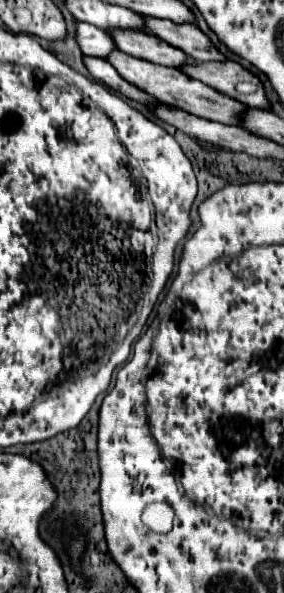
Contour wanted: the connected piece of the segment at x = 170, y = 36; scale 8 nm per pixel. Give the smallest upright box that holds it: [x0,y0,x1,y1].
[143,16,225,62]

